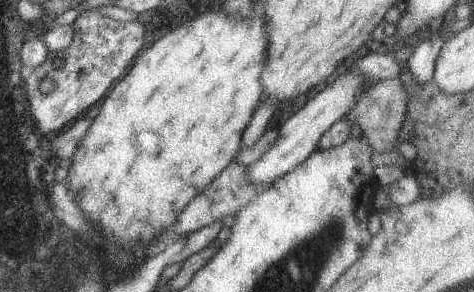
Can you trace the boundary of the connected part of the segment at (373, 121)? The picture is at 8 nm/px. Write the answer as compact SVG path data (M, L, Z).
M398 77L382 79L372 85L359 98L359 101L350 109L345 118L358 124L373 152L387 153L398 143L397 136L405 115L406 97Z

